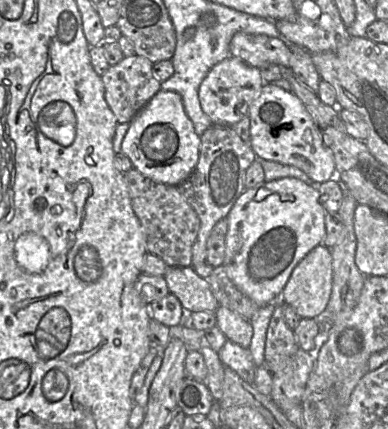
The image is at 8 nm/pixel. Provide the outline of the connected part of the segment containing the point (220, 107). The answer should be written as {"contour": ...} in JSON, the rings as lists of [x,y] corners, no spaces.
{"contour":[[[229,56],[216,64],[202,81],[199,89],[201,107],[213,124],[234,126],[242,118],[249,116],[251,104],[260,94],[263,84],[260,68]]]}

